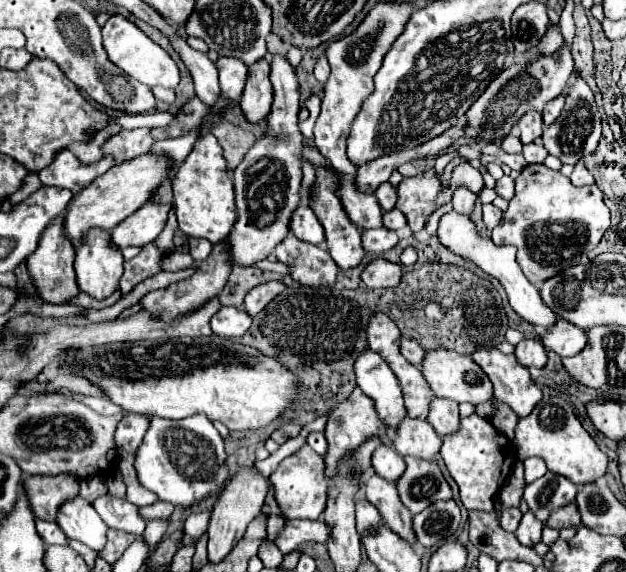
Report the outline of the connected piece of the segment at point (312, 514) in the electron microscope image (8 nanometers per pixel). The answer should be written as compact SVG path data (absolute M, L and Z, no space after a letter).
M302 446L292 456L284 458L278 470L270 476L274 498L282 510L282 514L290 520L294 518L308 518L316 520L322 510L326 508L326 496L328 496L328 480L324 478L324 458L316 454L310 446Z

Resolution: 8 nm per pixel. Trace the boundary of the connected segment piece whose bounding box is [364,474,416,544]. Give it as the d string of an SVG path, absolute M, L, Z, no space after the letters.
M378 474L370 476L364 486L366 486L366 498L380 510L386 526L390 526L390 530L394 530L398 536L406 538L406 542L416 544L412 514L410 510L406 510L406 506L402 506L396 486L392 482L386 482Z

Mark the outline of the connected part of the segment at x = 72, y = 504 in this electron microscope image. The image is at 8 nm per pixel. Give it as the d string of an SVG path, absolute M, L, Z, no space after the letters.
M80 496L60 506L56 522L70 540L78 540L94 552L102 552L102 546L106 546L108 526L102 522L92 504Z

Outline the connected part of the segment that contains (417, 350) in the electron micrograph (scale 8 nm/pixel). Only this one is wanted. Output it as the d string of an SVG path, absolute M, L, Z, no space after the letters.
M402 338L402 342L400 342L400 352L402 352L402 356L404 356L410 364L414 364L414 366L418 366L418 368L420 368L420 364L424 362L424 356L426 356L426 352L418 346L418 342L408 340L408 338Z

